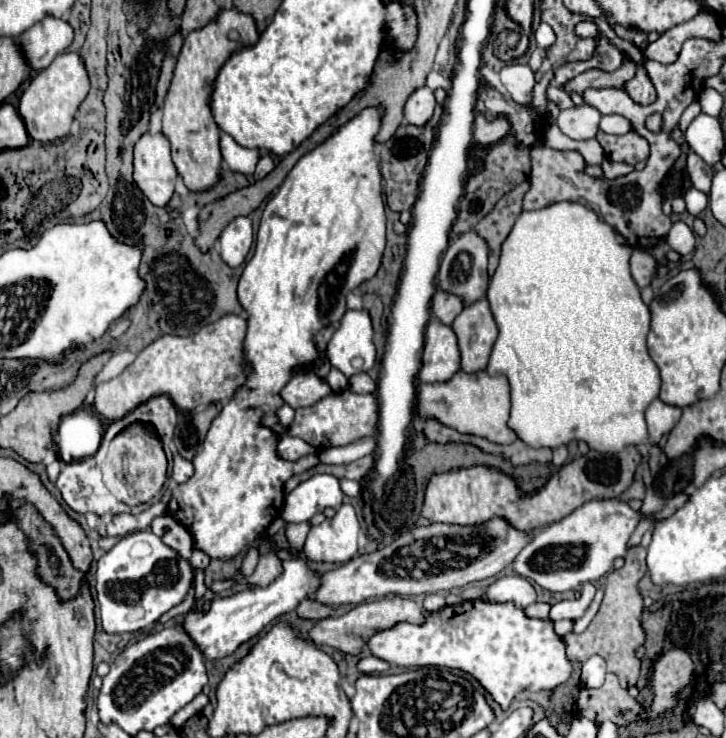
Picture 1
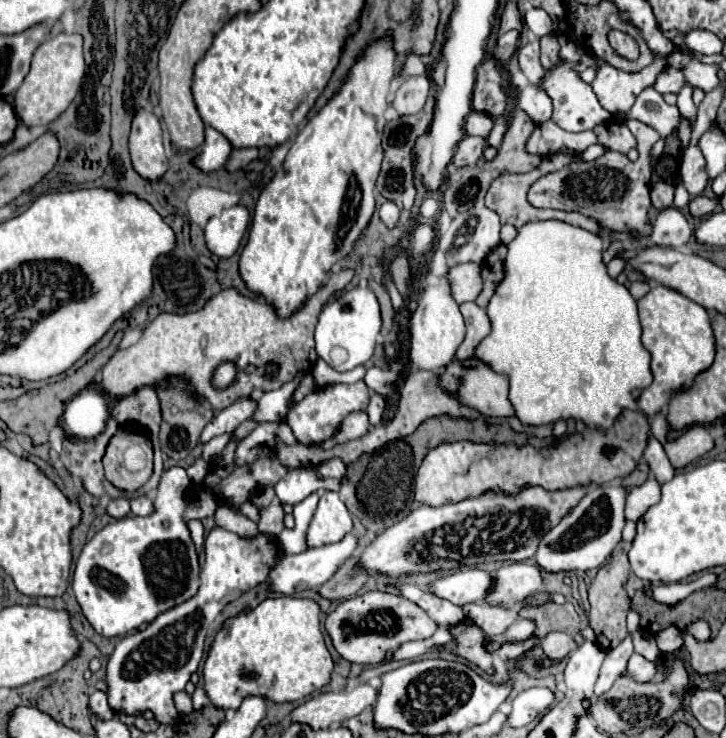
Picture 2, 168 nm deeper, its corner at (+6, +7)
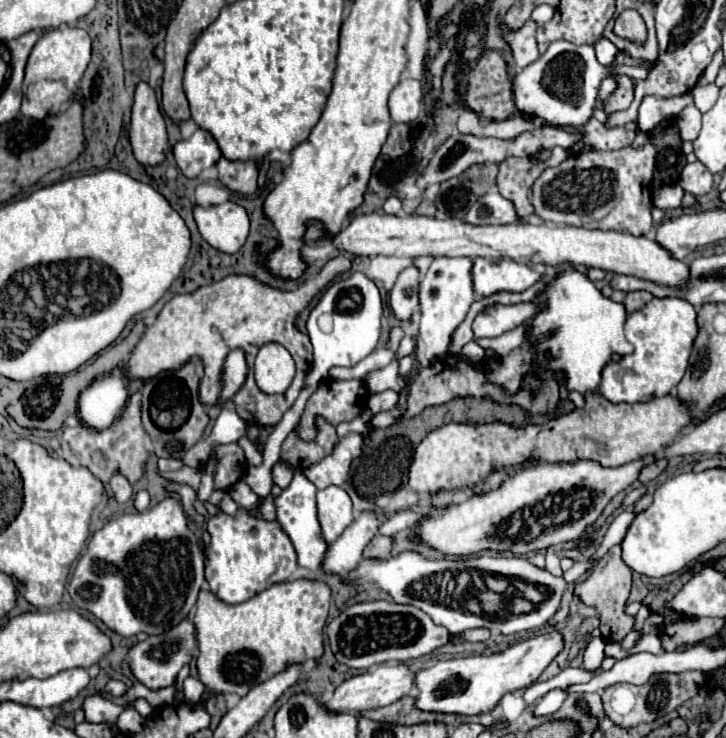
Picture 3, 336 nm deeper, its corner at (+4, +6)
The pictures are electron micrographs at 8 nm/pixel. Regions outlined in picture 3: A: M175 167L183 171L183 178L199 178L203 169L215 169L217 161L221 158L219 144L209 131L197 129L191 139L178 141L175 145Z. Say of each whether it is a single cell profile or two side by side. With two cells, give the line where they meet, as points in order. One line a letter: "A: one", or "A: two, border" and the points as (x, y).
A: one

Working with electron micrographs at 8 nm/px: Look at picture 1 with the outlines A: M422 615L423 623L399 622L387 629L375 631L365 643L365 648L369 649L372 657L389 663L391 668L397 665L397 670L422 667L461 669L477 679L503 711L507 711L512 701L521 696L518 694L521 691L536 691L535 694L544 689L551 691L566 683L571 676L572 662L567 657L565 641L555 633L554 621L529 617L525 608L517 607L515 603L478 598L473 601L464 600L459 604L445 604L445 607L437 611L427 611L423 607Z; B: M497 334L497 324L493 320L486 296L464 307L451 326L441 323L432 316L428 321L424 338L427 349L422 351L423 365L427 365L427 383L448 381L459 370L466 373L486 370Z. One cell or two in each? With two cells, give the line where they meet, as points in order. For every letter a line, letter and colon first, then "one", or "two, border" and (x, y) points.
A: one
B: two, border (451, 326), (457, 339), (460, 369)

